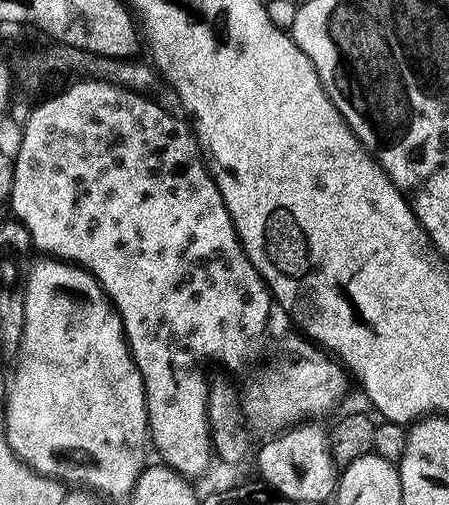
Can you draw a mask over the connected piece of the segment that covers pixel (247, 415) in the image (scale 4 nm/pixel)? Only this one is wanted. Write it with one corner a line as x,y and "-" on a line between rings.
297,335
297,337
288,337
284,341
284,346
282,346
280,349
280,354
278,354
273,361
266,362
265,365
262,366
261,369
258,370
257,373
245,383
245,385
242,385
243,418
253,430
261,429
261,431
264,432
264,435
275,435
297,423
303,422
305,419
320,419
320,416
322,416
323,413
330,412
331,409
334,408
335,405
347,395
348,381
350,385
350,373
348,369
346,369
344,365
341,364
341,362
337,360
335,356
333,356
333,354
329,353
328,350
320,348
316,342
309,341
308,338
303,335

